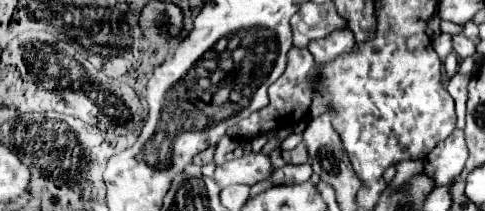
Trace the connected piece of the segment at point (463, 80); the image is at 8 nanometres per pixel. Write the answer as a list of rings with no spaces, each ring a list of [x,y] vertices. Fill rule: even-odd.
[[[455,74],[449,84],[447,84],[447,90],[449,94],[453,96],[455,100],[455,108],[457,108],[457,128],[463,128],[465,126],[465,102],[467,102],[467,84],[469,84],[469,76],[465,74]]]

